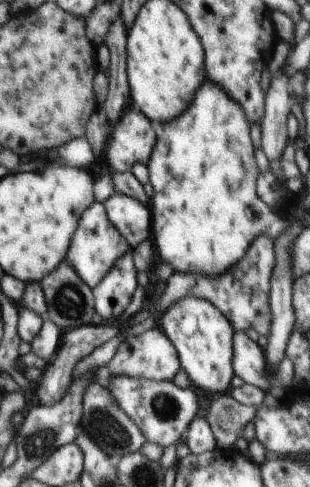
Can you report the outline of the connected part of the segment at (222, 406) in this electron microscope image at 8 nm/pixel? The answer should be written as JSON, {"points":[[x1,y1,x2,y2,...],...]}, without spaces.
{"points":[[229,393,222,394,210,404,205,416,220,448,230,449,242,436,243,428,252,422,259,406,248,407]]}

